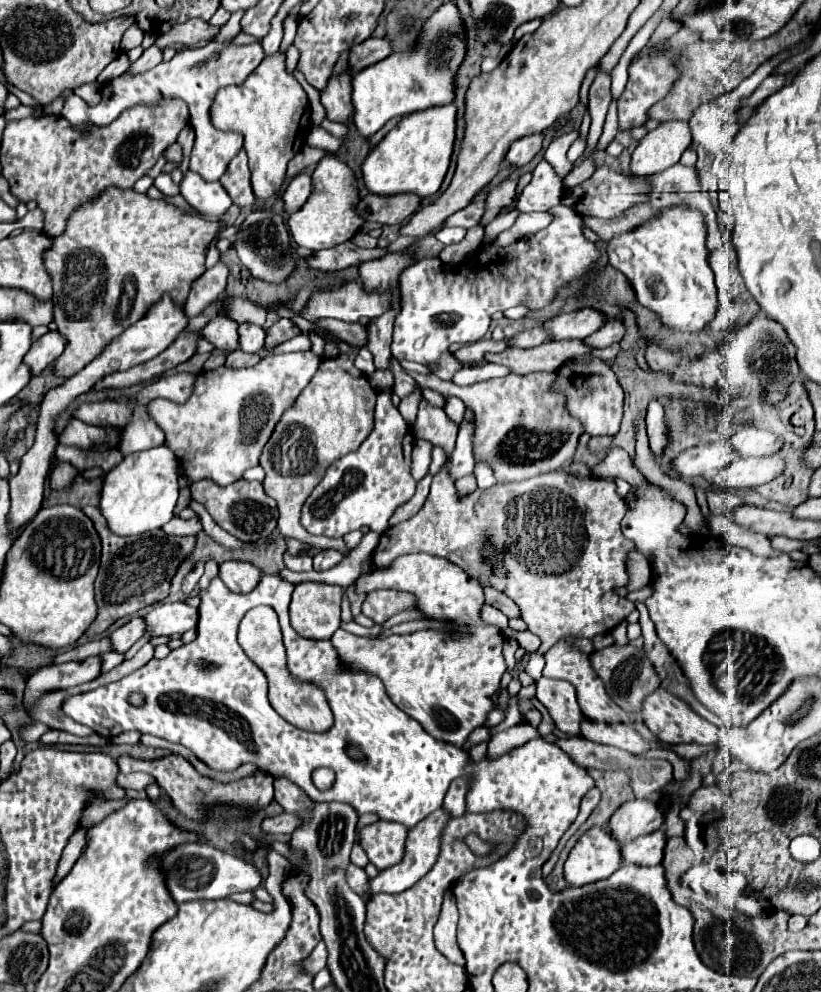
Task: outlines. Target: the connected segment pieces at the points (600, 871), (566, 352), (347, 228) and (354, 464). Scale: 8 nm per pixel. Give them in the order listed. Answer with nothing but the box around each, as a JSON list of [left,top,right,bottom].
[[564,826,620,886],[484,340,590,374],[288,152,364,250],[300,390,416,538]]

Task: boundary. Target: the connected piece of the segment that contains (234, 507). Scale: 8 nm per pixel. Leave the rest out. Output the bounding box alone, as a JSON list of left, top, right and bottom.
[190,478,278,542]

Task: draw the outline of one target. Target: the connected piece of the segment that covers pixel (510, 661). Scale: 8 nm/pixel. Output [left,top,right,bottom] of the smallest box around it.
[502,640,518,670]

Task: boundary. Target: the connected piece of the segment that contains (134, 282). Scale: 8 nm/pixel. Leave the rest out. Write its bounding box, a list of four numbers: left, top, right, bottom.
[42,186,216,378]

